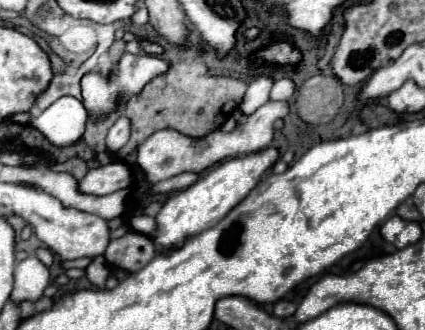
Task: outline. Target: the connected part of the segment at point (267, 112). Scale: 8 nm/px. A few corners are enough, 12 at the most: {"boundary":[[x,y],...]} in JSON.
{"boundary":[[286,101],[232,117],[200,139],[160,129],[138,147],[152,183],[266,149]]}

